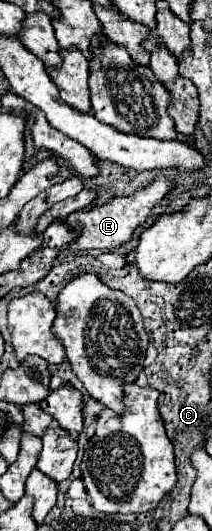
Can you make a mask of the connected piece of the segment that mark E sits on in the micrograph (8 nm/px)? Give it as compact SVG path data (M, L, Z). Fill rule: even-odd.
M158 175L150 185L138 189L136 193L132 193L128 197L114 197L110 203L72 213L66 221L68 221L68 225L80 223L82 225L82 233L80 233L80 237L72 245L68 245L68 249L70 251L88 251L88 249L108 249L108 251L114 251L114 249L118 249L120 245L124 245L124 243L128 243L132 239L134 229L140 227L146 221L146 217L150 215L152 207L158 201L162 201L162 197L172 187L174 187L174 183L170 179L166 179L164 175Z

